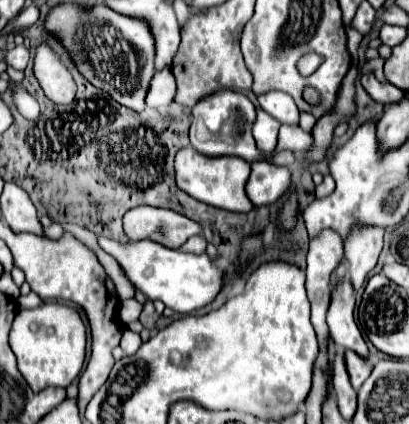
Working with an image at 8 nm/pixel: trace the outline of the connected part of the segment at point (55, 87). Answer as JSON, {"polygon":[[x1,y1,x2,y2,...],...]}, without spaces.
{"polygon":[[41,45,35,51,35,77,45,95,59,105,71,103,77,91,71,73,47,45]]}

